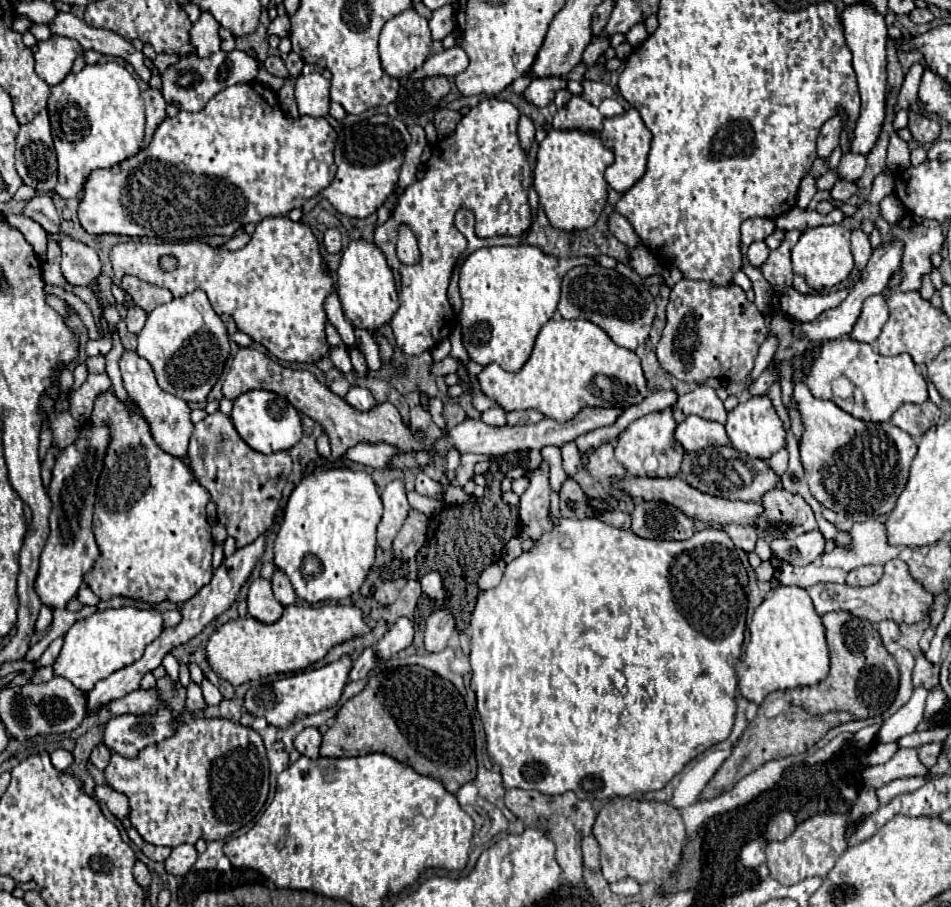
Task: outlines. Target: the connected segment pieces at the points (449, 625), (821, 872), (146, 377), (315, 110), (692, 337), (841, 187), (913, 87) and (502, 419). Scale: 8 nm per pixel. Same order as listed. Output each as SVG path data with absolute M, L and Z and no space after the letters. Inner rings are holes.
M436 610L426 620L424 648L426 652L442 652L448 646L448 638L454 632L454 618L448 610Z
M818 814L796 826L794 834L784 842L770 842L766 848L770 876L780 884L792 886L808 876L826 876L846 846L846 822L850 816L844 814Z
M124 352L122 360L120 360L120 372L122 372L122 380L124 380L124 386L126 386L126 392L130 396L132 402L136 402L140 414L148 420L150 424L150 430L152 430L152 436L156 440L156 444L176 456L176 458L186 458L186 450L188 450L188 440L190 440L190 434L192 434L192 420L190 420L190 408L184 400L164 392L156 378L154 378L154 372L152 372L152 366L140 358L136 352Z
M320 72L300 74L296 82L296 102L302 116L328 116L330 80Z
M682 278L672 286L670 300L666 306L666 326L662 330L662 338L656 346L656 358L660 368L682 382L696 382L712 388L724 388L734 380L748 380L754 368L754 360L758 356L760 344L768 336L768 326L764 316L758 312L754 302L746 300L744 290L730 290L730 286L712 288L706 282L686 280Z
M840 180L840 182L836 182L834 188L832 188L832 198L834 198L836 202L846 202L846 200L856 192L856 190L858 190L858 188L856 188L854 182Z
M914 62L904 78L904 84L902 84L902 90L900 90L900 96L898 96L898 104L896 104L896 110L902 110L902 108L908 108L908 98L916 98L916 90L918 90L918 84L920 84L920 78L922 78L922 72L924 72L924 66L920 62Z
M492 408L482 412L482 420L490 426L504 426L506 424L506 410L502 408Z

